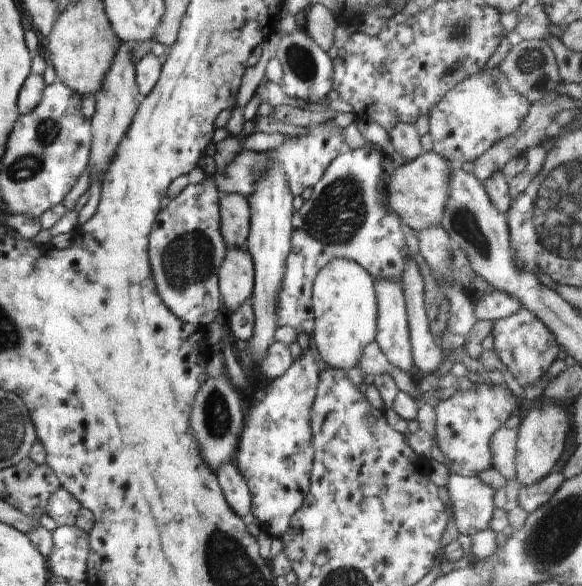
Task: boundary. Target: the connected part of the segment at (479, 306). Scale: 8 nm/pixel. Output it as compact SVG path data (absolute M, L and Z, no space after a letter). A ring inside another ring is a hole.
M493 290L484 294L474 304L474 315L478 320L492 322L518 313L523 306L516 297L502 291Z

